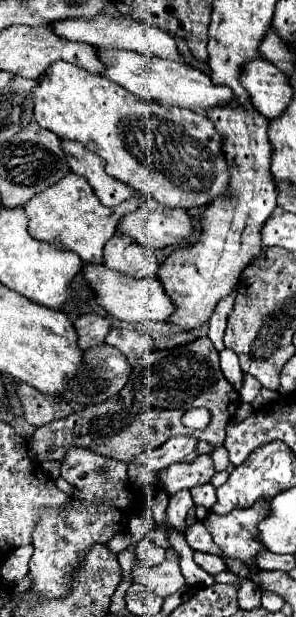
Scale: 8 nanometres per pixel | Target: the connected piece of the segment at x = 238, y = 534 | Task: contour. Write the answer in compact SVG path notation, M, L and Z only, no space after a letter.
M259 500L251 508L231 510L231 514L225 514L225 516L209 514L203 520L205 528L213 536L217 548L221 550L223 560L241 560L251 572L259 572L259 568L257 568L257 554L259 552L267 552L267 548L257 540L259 538L259 524L269 516L269 510L271 510L271 502L261 502Z

